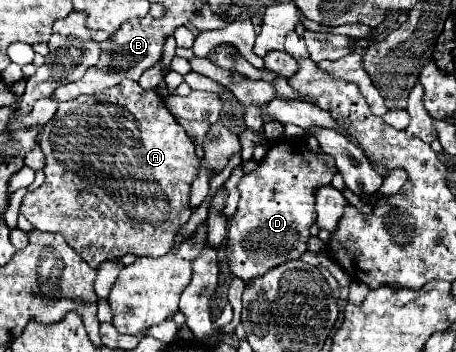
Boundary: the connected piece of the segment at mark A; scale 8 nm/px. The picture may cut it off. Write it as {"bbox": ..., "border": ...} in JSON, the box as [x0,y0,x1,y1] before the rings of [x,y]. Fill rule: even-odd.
{"bbox":[21,81,199,269],"border":[[[121,81],[117,87],[103,89],[101,93],[81,95],[79,99],[71,99],[71,101],[59,105],[55,117],[43,125],[39,145],[41,145],[41,151],[45,153],[45,159],[47,159],[45,169],[43,169],[45,171],[45,183],[39,189],[27,193],[23,197],[23,203],[21,203],[21,213],[25,215],[25,219],[35,229],[49,231],[49,233],[61,233],[65,237],[65,241],[69,243],[69,247],[75,249],[87,261],[87,265],[93,269],[97,269],[103,261],[121,259],[127,253],[133,253],[137,257],[163,257],[171,249],[173,237],[187,223],[187,219],[191,215],[189,193],[191,193],[191,183],[199,173],[199,157],[195,155],[195,143],[187,137],[183,127],[169,113],[163,97],[159,97],[155,91],[143,91],[137,81]]]}

